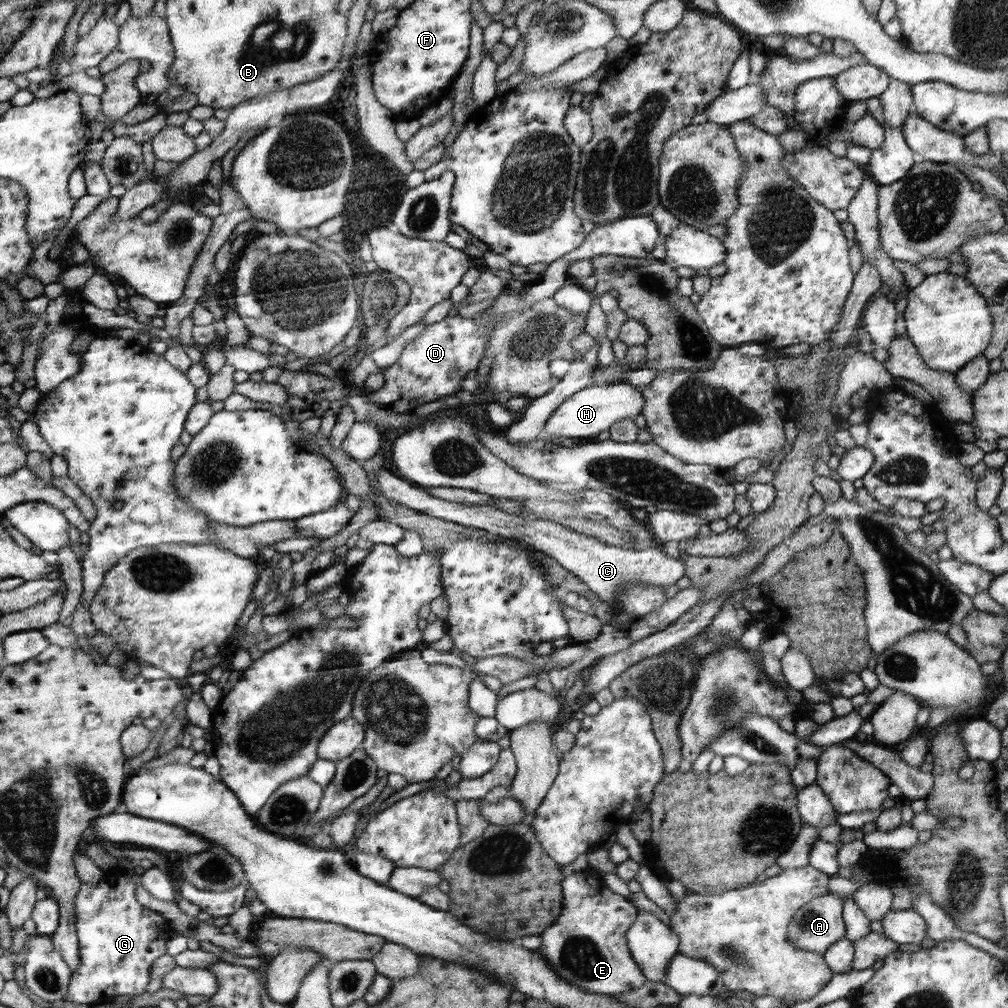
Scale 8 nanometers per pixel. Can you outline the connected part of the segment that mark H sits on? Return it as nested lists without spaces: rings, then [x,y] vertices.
[[[628,382],[592,384],[590,387],[583,388],[580,392],[573,394],[554,411],[539,438],[549,441],[550,436],[566,436],[566,438],[573,440],[582,440],[597,436],[600,432],[609,430],[612,424],[616,424],[620,420],[634,419],[644,411],[644,406],[645,398],[642,390]]]

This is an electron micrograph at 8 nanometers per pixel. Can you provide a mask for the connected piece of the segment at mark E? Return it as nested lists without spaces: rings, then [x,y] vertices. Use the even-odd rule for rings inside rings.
[[[584,870],[572,872],[568,876],[563,878],[562,889],[563,889],[563,907],[556,923],[552,923],[552,927],[539,934],[541,936],[541,945],[538,948],[543,954],[543,957],[551,964],[551,967],[565,979],[568,979],[571,983],[588,989],[590,992],[604,993],[605,995],[616,995],[622,994],[623,992],[630,992],[637,988],[642,988],[646,984],[647,978],[643,975],[641,968],[636,964],[635,958],[631,955],[628,941],[626,940],[627,930],[630,929],[634,920],[636,920],[637,908],[632,905],[630,900],[626,897],[614,893],[610,888],[604,885],[604,882],[600,876],[591,875],[589,872]]]

